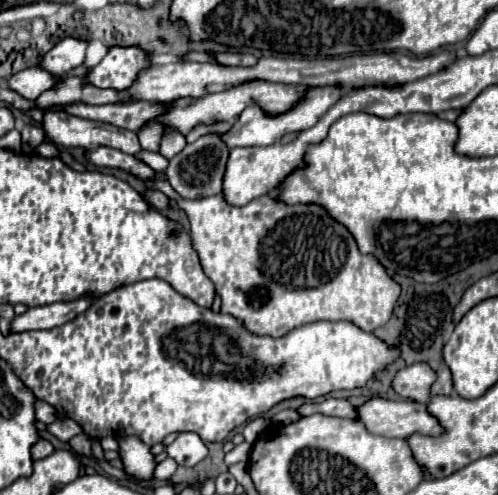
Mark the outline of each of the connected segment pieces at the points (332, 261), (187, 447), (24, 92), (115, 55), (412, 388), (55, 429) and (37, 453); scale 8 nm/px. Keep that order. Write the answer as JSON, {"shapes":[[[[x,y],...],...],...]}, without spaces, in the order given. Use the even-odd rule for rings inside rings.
{"shapes":[[[[157,172],[154,180],[147,180],[145,185],[149,188],[158,189],[168,198],[174,199],[179,208],[184,210],[190,218],[190,234],[192,234],[192,242],[194,242],[194,248],[200,256],[200,262],[202,262],[202,268],[206,272],[206,276],[214,282],[216,286],[216,294],[220,296],[222,300],[222,314],[230,314],[234,316],[236,320],[240,320],[248,332],[256,334],[256,336],[272,336],[272,338],[280,338],[284,334],[288,334],[290,330],[298,328],[298,326],[304,326],[304,324],[310,324],[310,322],[318,322],[318,320],[348,320],[352,324],[356,324],[360,330],[364,332],[374,332],[376,328],[384,326],[388,322],[388,316],[392,316],[392,308],[400,296],[400,286],[386,274],[384,266],[374,258],[374,256],[368,256],[368,254],[360,254],[358,246],[356,246],[356,240],[352,238],[352,234],[336,220],[332,220],[324,208],[316,206],[316,204],[296,204],[296,206],[288,206],[288,204],[282,204],[278,200],[274,200],[270,194],[266,196],[260,196],[260,198],[254,198],[252,202],[248,202],[246,206],[238,208],[238,206],[230,206],[228,202],[224,202],[224,198],[220,194],[216,196],[208,196],[204,200],[186,200],[180,197],[170,186],[164,172]]],[[[182,432],[176,436],[176,440],[166,448],[168,456],[174,458],[180,466],[194,466],[198,464],[202,458],[206,458],[208,448],[206,444],[200,440],[200,436],[196,436],[194,432]]],[[[28,68],[28,70],[16,72],[14,76],[10,76],[8,86],[10,86],[10,90],[18,92],[20,96],[34,100],[36,92],[40,92],[40,88],[48,88],[48,84],[52,84],[52,80],[56,80],[52,74],[48,74],[40,68]]],[[[114,46],[98,66],[88,68],[88,80],[92,80],[92,84],[96,84],[98,88],[124,90],[132,86],[136,74],[148,64],[148,54],[142,48]]],[[[416,362],[396,372],[392,380],[392,388],[402,398],[414,402],[428,402],[432,380],[436,380],[436,372],[428,364]]],[[[70,418],[56,419],[47,426],[47,429],[63,442],[68,442],[75,435],[83,432],[82,428]]],[[[40,438],[36,444],[32,444],[32,448],[30,448],[30,454],[32,454],[32,460],[42,460],[42,458],[46,458],[46,456],[50,456],[54,452],[54,446],[48,442],[48,440],[44,440],[44,438]]]]}

